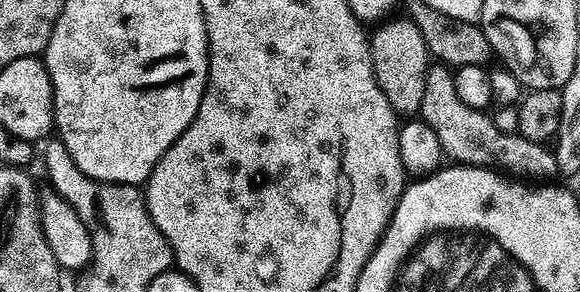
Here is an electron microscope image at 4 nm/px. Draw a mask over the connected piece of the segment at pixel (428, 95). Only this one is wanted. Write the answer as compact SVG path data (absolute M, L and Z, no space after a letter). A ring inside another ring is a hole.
M439 62L431 63L424 78L424 102L420 118L432 126L447 161L458 166L492 168L530 182L542 182L545 176L559 175L554 153L546 144L532 142L514 130L501 132L486 115L483 109L464 106L464 102L460 102L456 95L454 74L449 67Z

